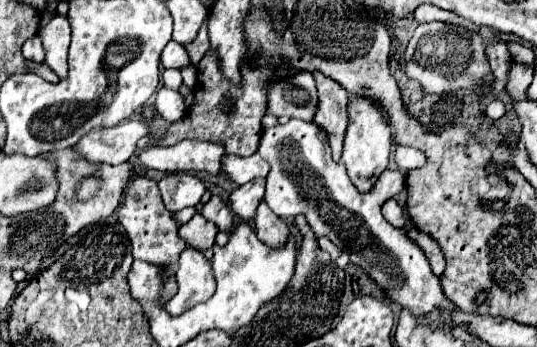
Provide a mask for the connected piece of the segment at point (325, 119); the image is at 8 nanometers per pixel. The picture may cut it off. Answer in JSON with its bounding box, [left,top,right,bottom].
[313,72,347,160]

